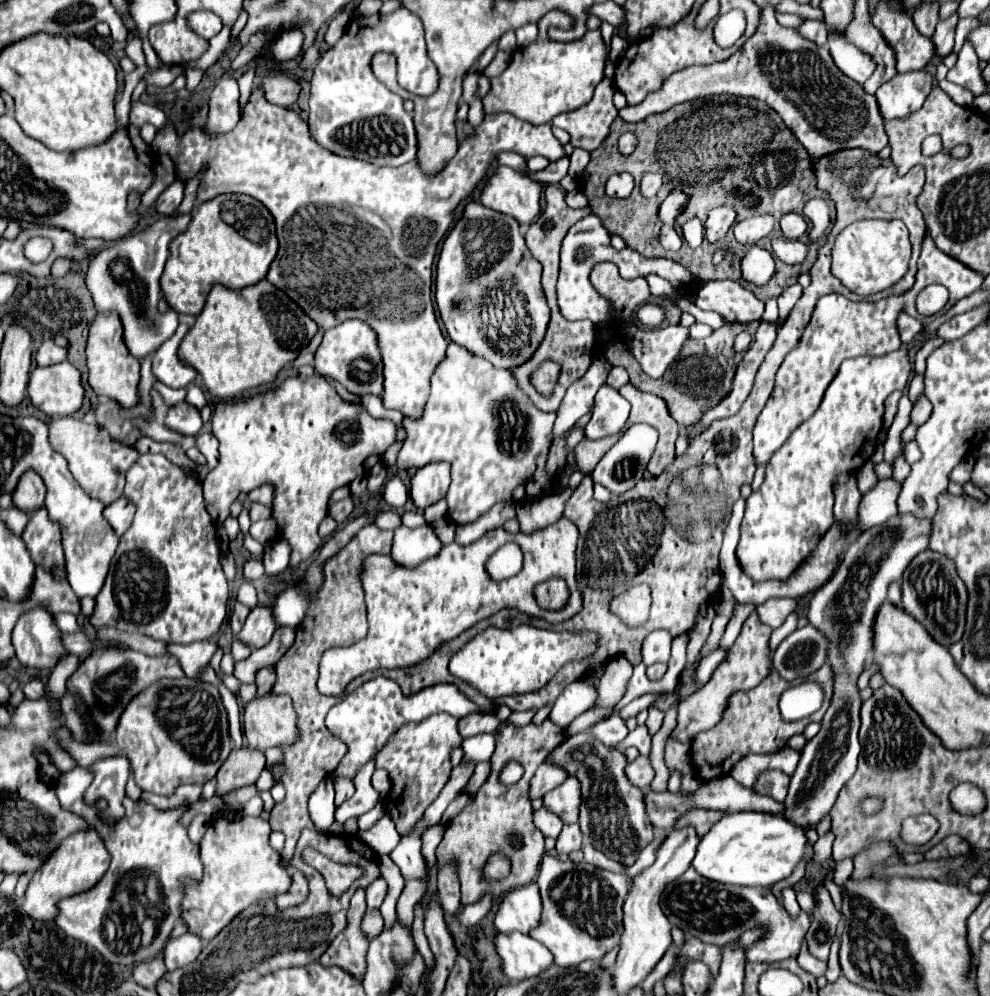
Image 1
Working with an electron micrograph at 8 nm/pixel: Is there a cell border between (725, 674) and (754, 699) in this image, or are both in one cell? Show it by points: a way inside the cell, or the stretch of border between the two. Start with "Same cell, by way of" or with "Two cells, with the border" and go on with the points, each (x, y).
Two cells, with the border (726, 707), (728, 699), (735, 692), (749, 691), (756, 688), (765, 678), (770, 676), (772, 669)

